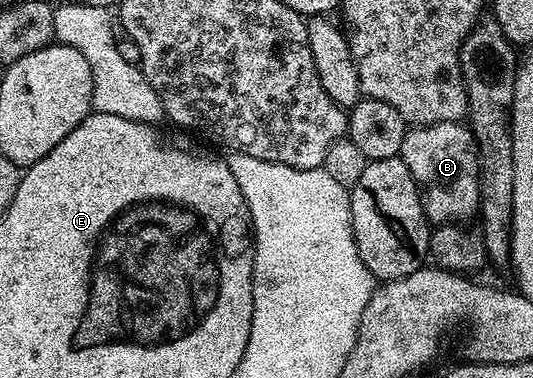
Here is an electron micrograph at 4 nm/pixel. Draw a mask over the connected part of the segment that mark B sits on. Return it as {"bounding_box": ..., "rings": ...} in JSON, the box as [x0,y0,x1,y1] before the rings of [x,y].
{"bounding_box":[398,122,481,225],"rings":[[[462,122],[412,126],[401,141],[398,158],[405,161],[418,185],[423,212],[432,224],[459,225],[467,221],[463,219],[471,219],[474,215],[476,218],[481,207],[481,192],[475,138],[470,126]]]}

